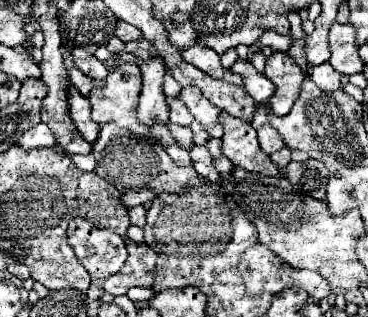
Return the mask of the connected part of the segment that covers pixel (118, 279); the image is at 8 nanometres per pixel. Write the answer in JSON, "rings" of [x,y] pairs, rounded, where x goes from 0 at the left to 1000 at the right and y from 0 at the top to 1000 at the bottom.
{"rings":[[[342,763],[348,820],[337,826],[332,852],[288,883],[288,921],[304,934],[342,927],[359,902],[413,909],[413,883],[424,871],[424,814],[429,801],[402,770]]]}

